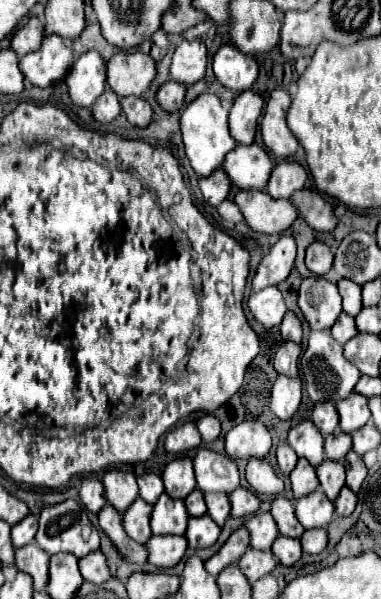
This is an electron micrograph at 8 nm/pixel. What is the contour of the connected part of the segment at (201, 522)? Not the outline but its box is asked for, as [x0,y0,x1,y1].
[184,515,220,549]

